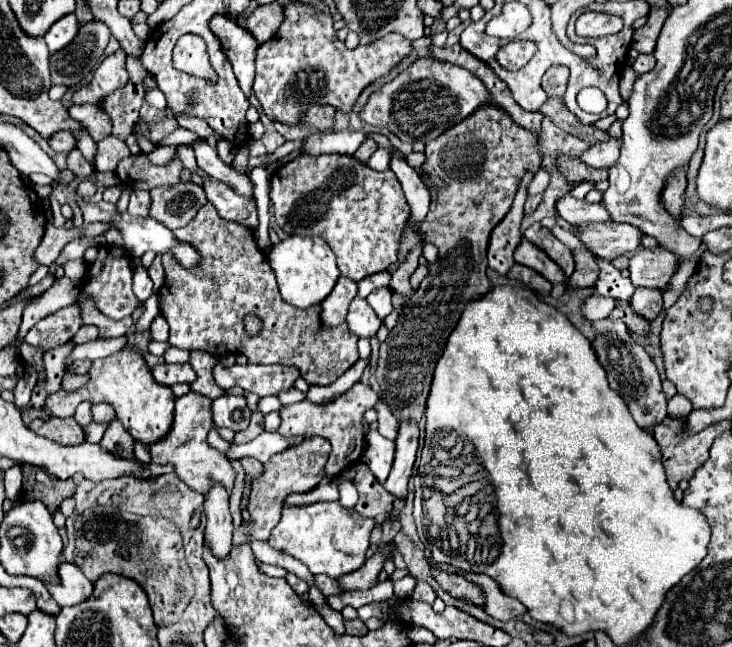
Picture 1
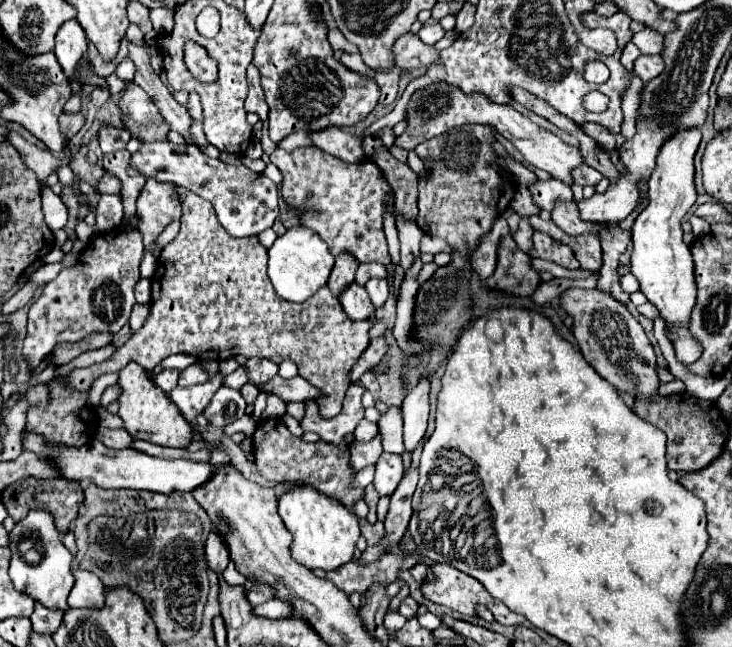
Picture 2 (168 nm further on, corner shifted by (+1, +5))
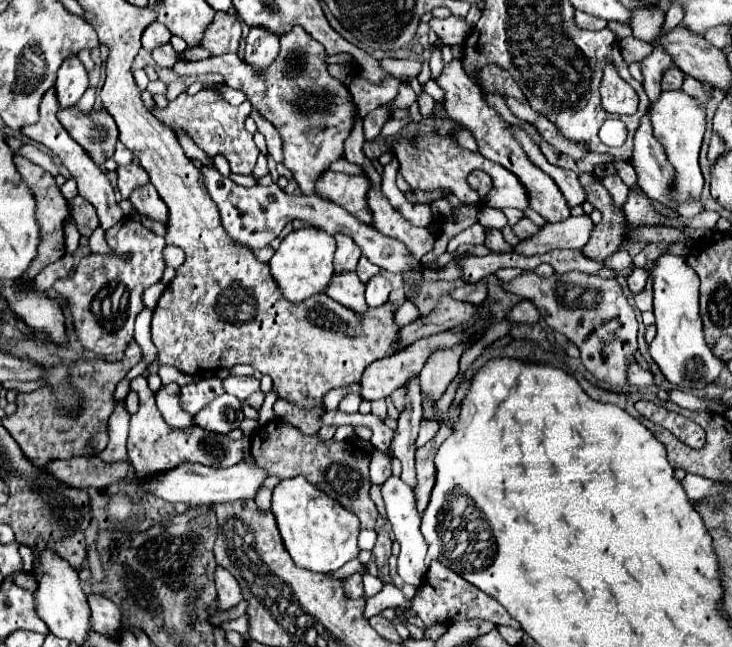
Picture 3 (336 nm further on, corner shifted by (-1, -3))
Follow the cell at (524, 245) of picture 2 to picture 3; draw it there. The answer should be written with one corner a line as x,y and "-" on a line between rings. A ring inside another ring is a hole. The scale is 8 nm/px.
523,217
523,219
513,227
513,233
515,233
521,241
527,241
527,237
533,237
537,231
539,231
539,227
537,227
531,219
527,219
527,217

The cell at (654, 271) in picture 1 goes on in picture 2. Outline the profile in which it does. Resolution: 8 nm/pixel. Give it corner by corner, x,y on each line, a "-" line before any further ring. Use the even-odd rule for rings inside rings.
681,129
669,137
659,155
657,165
649,179
649,205
635,219
633,225
633,255
631,255
631,273
639,279
641,291
645,297
659,309
659,315
665,319
669,329
669,339
675,349
675,357
683,365
693,365
701,357
703,347
689,333
689,319
695,307
697,283
695,283
695,263
689,247
683,241
681,219
689,207
697,201
695,189
695,169
693,155
701,141
701,129

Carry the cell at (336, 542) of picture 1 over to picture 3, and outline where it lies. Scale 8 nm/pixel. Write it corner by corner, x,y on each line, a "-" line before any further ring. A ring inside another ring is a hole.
305,477
279,481
273,489
271,511
277,517
277,527
285,547
299,567
329,573
359,555
359,519
351,511
345,511
339,501
331,501
331,497
323,491
315,489
315,485
311,485

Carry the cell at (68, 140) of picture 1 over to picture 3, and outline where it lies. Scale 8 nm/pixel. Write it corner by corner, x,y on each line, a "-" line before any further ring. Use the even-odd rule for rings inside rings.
71,107
61,109
57,117
67,133
89,153
97,165
103,165
105,159
113,155
119,131
113,117
105,109
83,113
77,107

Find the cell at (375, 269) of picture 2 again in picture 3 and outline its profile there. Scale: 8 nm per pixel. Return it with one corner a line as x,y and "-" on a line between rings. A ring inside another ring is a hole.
361,257
359,259
359,265
357,265
357,275
359,275
359,279
361,279
361,283
367,283
371,277
375,277
375,275
379,275
379,267
377,265
371,265
371,261
367,259
367,257

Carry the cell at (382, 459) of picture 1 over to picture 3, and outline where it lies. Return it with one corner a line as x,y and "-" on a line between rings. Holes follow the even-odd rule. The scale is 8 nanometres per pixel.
391,475
383,485
381,485
381,493
383,493
383,501
385,501
385,509
387,509
387,519
393,527
393,535
395,539
399,541
401,545
401,553
397,557
397,573
399,577
409,583
409,585
415,585
419,587
423,581
425,581
425,573
427,573
427,567
425,567
425,553
427,553
427,543
419,531
419,523
421,523
421,517
419,513
415,511
415,497
413,497
413,489
401,479
401,477
395,477

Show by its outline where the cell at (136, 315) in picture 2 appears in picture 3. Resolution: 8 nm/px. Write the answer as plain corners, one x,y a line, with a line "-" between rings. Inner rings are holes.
131,341
131,345
127,345
125,349
125,355
121,361
107,361
107,359
87,359
87,361
77,361
69,371
73,371
71,375
71,385
73,389
81,395
81,407
77,409
77,415
69,415
65,413
65,409
61,407
59,399
55,397
55,391
51,387
41,387
33,393
19,393
17,397
17,411
9,417
5,417
1,423
5,425
5,429
11,433
11,437
19,443
21,451
25,453
25,457
29,461
33,461
33,465
47,465
49,461
53,459
69,459
69,457
79,457
79,455
85,455
89,457
91,455
91,439
93,435
101,433
101,431
107,431
107,421
115,409
115,401
113,401
113,391
115,391
115,385
125,377
125,373
137,365
141,361
143,353
141,353
141,347

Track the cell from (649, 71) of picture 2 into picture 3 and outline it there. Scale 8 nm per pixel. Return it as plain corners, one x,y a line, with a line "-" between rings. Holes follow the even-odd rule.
671,67
667,69
667,73
663,73
663,81
661,81
661,89
663,91
671,91
671,89
681,89
681,81
683,81
683,73
679,67

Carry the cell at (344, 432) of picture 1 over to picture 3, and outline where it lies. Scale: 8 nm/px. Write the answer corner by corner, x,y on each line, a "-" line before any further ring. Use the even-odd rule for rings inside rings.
347,395
347,397
341,400
338,409
346,413
356,413
359,411
361,401
363,401
363,399
361,399
359,395

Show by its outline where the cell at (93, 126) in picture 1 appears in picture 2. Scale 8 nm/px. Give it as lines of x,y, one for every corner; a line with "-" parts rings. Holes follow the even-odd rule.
105,127
101,133
99,133
99,143
101,143
101,149
103,153
113,153
113,151
121,151
127,147
129,143
129,135
125,133
125,129
115,129
115,127

